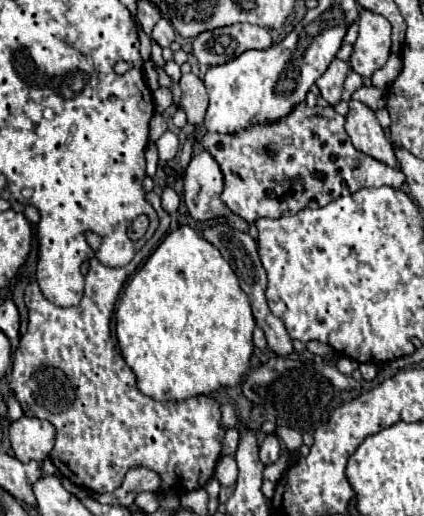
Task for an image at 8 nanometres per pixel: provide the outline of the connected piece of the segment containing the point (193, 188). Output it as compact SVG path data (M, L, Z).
M200 151L192 157L184 175L184 201L190 215L198 221L224 219L228 225L240 231L248 231L246 221L236 217L220 201L224 181L222 171L208 151Z

